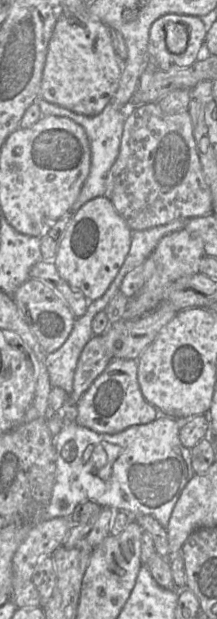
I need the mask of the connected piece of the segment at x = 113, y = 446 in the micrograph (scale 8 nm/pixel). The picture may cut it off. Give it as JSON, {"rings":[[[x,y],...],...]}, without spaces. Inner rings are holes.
{"rings":[[[68,398],[62,411],[64,424],[55,438],[55,483],[45,509],[45,518],[70,518],[78,504],[93,501],[101,507],[125,511],[133,518],[139,515],[153,516],[166,528],[182,490],[195,474],[191,465],[191,449],[184,447],[179,439],[184,420],[160,416],[148,424],[133,425],[116,434],[104,434],[79,425],[75,421],[76,405],[70,405]]]}

